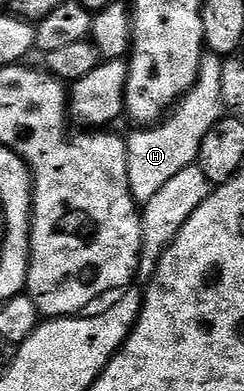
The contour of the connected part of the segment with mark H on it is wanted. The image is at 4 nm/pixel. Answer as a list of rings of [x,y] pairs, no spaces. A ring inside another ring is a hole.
[[[204,55],[199,77],[190,92],[179,101],[177,107],[162,122],[154,126],[139,126],[135,132],[126,133],[129,188],[136,204],[149,203],[153,194],[161,191],[181,170],[192,167],[198,161],[205,136],[219,120],[224,119],[225,109],[221,94],[221,70],[224,57]]]

